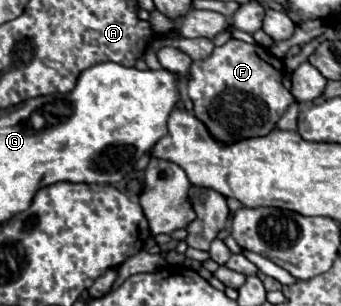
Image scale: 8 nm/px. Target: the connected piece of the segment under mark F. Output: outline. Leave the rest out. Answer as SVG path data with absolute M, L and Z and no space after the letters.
M230 38L224 46L216 46L208 58L192 62L186 84L188 96L194 104L194 116L206 126L210 136L222 144L268 136L276 128L276 122L288 110L288 106L296 102L296 98L282 84L282 62L274 58L268 50L264 52L260 46L246 44L236 38Z

